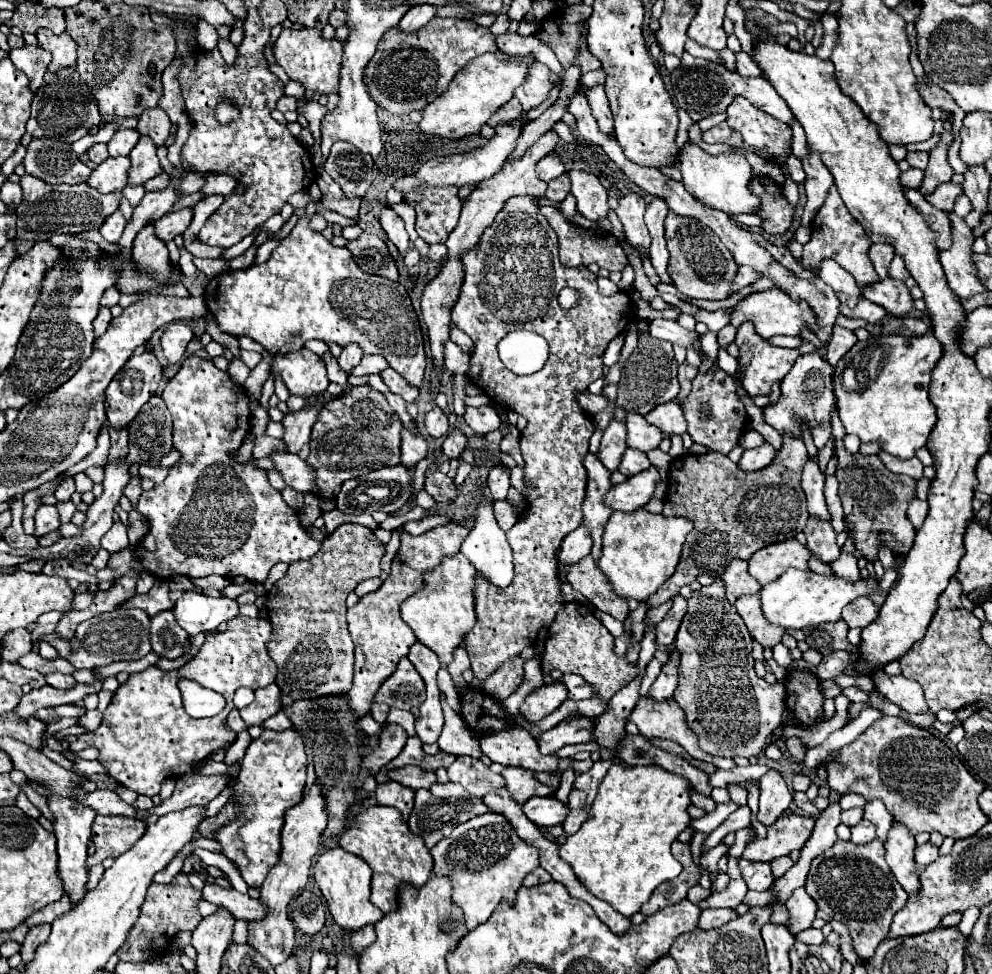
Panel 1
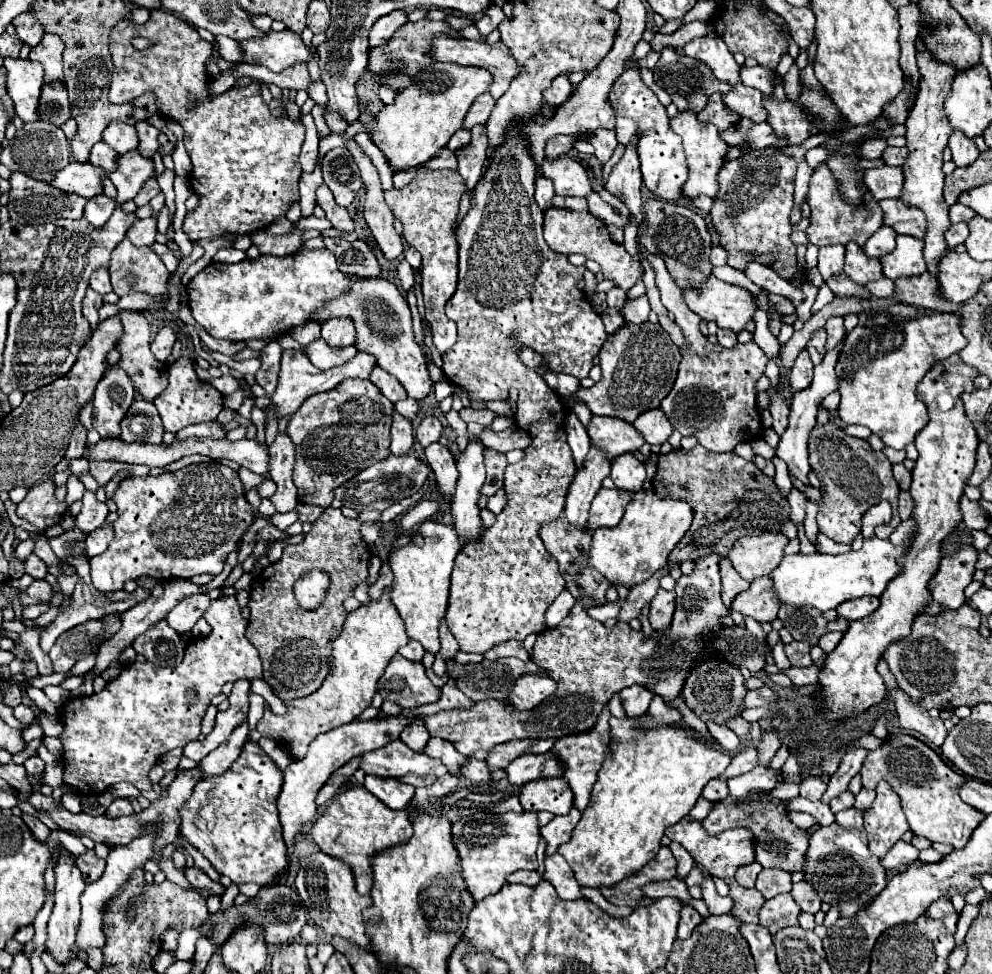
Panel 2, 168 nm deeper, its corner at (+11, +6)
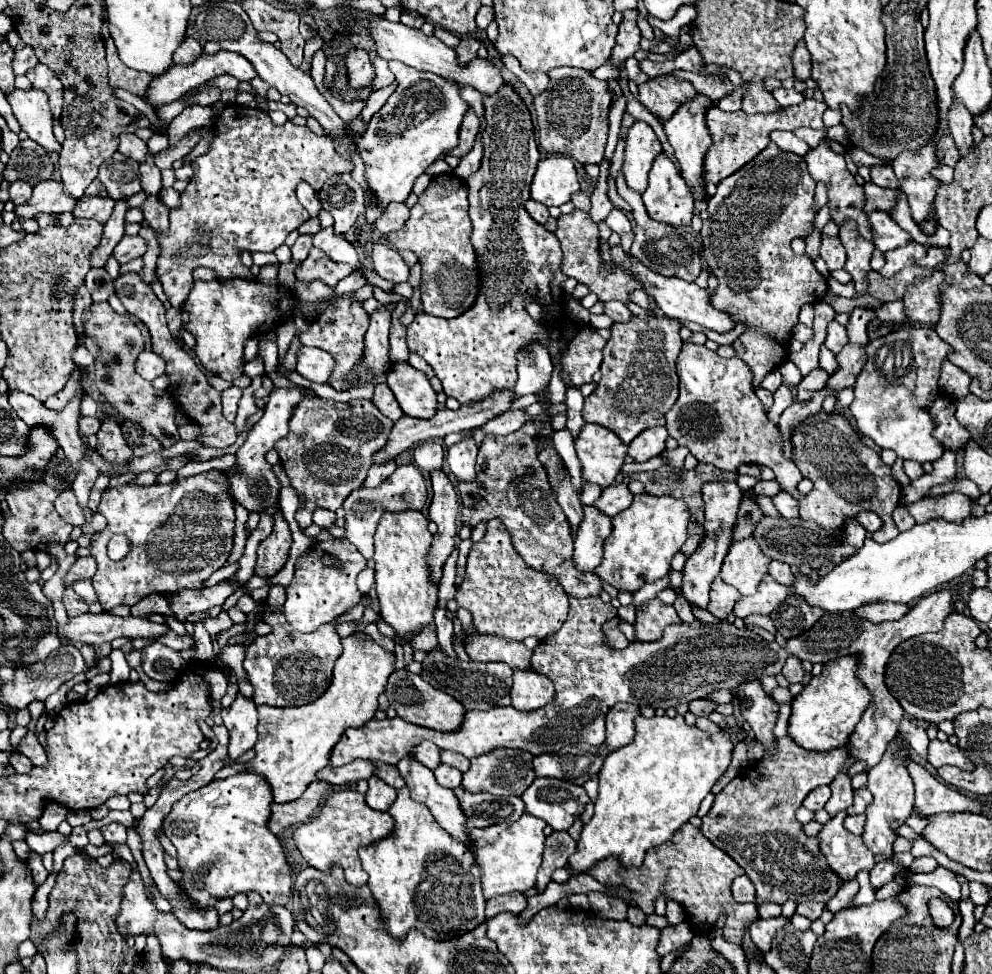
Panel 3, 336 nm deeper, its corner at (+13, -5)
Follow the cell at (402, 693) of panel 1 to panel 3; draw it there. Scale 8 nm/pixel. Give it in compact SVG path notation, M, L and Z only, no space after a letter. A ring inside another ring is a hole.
M408 670L392 672L388 678L384 694L400 718L406 718L406 722L426 726L432 730L442 730L442 732L444 730L456 730L462 724L462 716L466 712L458 700L454 700L452 696L448 696L442 690L436 690L434 686L424 682L418 674L412 674Z

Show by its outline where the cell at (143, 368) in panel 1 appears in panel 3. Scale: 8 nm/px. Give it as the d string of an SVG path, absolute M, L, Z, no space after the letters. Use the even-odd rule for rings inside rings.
M106 416L100 420L102 426L98 430L98 446L96 450L110 462L114 464L124 464L124 462L130 462L132 460L132 450L130 446L126 444L124 436L122 436L122 430L120 430L120 424L116 422L114 416Z

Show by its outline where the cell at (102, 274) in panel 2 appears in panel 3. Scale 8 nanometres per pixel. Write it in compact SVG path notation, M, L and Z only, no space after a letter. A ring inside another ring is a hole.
M92 268L86 274L86 288L94 302L106 302L114 294L114 284L106 268Z

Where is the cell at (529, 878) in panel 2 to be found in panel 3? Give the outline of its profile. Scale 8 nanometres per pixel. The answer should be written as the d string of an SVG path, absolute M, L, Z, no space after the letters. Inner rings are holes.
M510 892L502 894L498 898L490 898L486 902L486 918L492 918L500 912L514 912L520 914L526 908L526 896L522 892Z

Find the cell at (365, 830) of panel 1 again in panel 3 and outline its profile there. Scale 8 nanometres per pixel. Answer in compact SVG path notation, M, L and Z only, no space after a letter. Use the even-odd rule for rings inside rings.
M340 790L328 796L320 814L296 828L294 842L304 856L304 860L322 872L332 872L332 866L340 866L344 870L344 878L352 886L364 886L368 882L368 874L360 866L358 848L370 846L376 840L388 838L394 832L394 818L388 812L376 812L364 802L364 794L358 790Z

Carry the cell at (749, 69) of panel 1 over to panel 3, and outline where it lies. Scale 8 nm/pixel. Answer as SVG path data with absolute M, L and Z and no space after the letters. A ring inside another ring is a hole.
M774 88L772 90L772 96L778 100L778 104L780 106L794 106L794 104L798 104L798 102L804 102L804 96L800 94L800 92L796 92L796 90L786 90L786 88Z

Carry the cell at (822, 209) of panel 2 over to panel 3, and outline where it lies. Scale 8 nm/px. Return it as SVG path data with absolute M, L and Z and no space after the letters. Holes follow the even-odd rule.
M822 140L822 142L818 144L818 148L814 148L814 150L810 150L810 152L806 154L804 160L806 160L806 164L808 164L808 172L810 172L810 176L814 178L814 182L824 182L824 186L826 186L828 206L830 206L830 220L832 220L832 222L838 222L838 226L842 226L844 220L854 220L854 222L858 224L858 234L860 234L862 238L866 238L866 240L872 240L872 238L870 238L870 222L868 222L866 212L862 210L862 206L864 206L864 202L866 202L866 198L864 198L864 188L862 188L862 186L854 180L854 176L848 172L844 158L842 158L840 154L832 152L832 150L826 146L826 142Z

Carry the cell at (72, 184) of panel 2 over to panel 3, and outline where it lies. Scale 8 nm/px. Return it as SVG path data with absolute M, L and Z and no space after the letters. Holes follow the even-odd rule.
M46 180L34 186L34 194L26 204L16 206L16 214L22 218L34 218L40 212L72 212L76 202L78 198L62 194L62 182Z

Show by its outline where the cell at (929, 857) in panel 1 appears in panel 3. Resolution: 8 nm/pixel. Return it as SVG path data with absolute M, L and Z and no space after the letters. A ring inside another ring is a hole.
M904 852L904 854L894 854L892 860L884 860L884 862L878 862L872 870L870 870L870 882L874 888L880 888L884 886L886 882L892 882L904 868L910 868L914 856L910 852Z

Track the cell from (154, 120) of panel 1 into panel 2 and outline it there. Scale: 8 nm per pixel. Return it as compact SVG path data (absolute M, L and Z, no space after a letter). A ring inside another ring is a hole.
M136 123L136 131L138 131L138 137L140 137L140 145L138 145L138 153L142 157L148 157L152 159L154 153L158 151L160 143L158 143L158 129L152 127L150 123Z

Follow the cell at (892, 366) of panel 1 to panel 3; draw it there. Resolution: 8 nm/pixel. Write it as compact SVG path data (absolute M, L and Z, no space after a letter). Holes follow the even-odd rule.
M898 328L878 340L868 342L864 348L866 366L860 370L854 384L854 402L850 404L852 416L856 420L856 430L862 436L868 436L880 448L890 448L904 460L916 462L934 462L942 456L942 444L932 436L934 420L930 418L930 406L934 396L938 394L938 378L940 368L946 356L950 354L950 344L946 344L934 328Z

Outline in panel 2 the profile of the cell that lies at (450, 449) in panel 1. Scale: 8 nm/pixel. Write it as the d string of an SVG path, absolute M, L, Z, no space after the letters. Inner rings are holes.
M434 443L426 447L426 459L436 475L436 487L440 497L452 503L452 495L456 491L456 481L458 481L458 469L452 453L448 451L448 447Z

